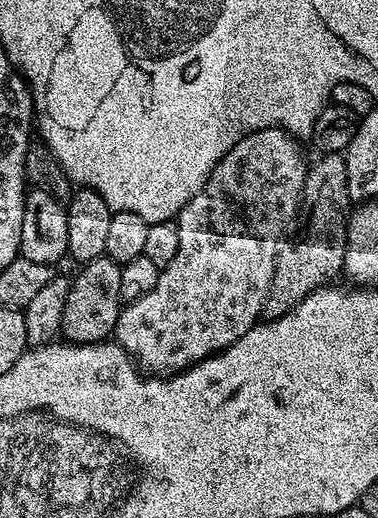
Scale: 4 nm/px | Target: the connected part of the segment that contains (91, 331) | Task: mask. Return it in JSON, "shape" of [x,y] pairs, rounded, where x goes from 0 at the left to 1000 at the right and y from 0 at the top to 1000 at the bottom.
{"shape":[[[270,496],[243,506],[217,508],[209,531],[188,537],[183,573],[172,579],[164,651],[180,662],[222,668],[238,660],[291,654],[304,641],[315,602],[331,585],[320,571],[323,512],[296,498]]]}

